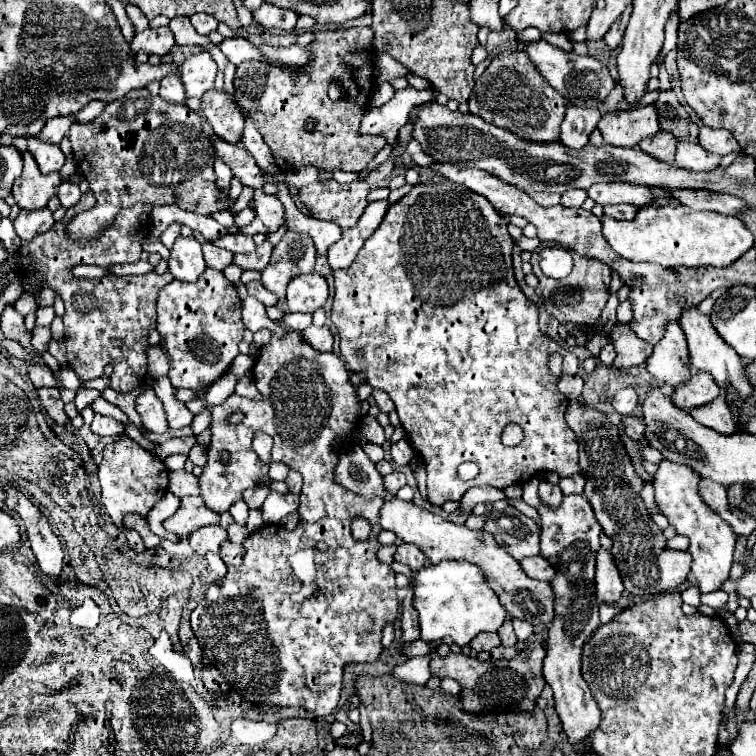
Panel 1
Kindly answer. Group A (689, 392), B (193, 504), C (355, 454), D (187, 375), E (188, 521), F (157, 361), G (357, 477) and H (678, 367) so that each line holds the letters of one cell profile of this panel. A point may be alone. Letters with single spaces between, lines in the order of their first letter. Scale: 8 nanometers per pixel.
A
B E
C G
D
F
H

